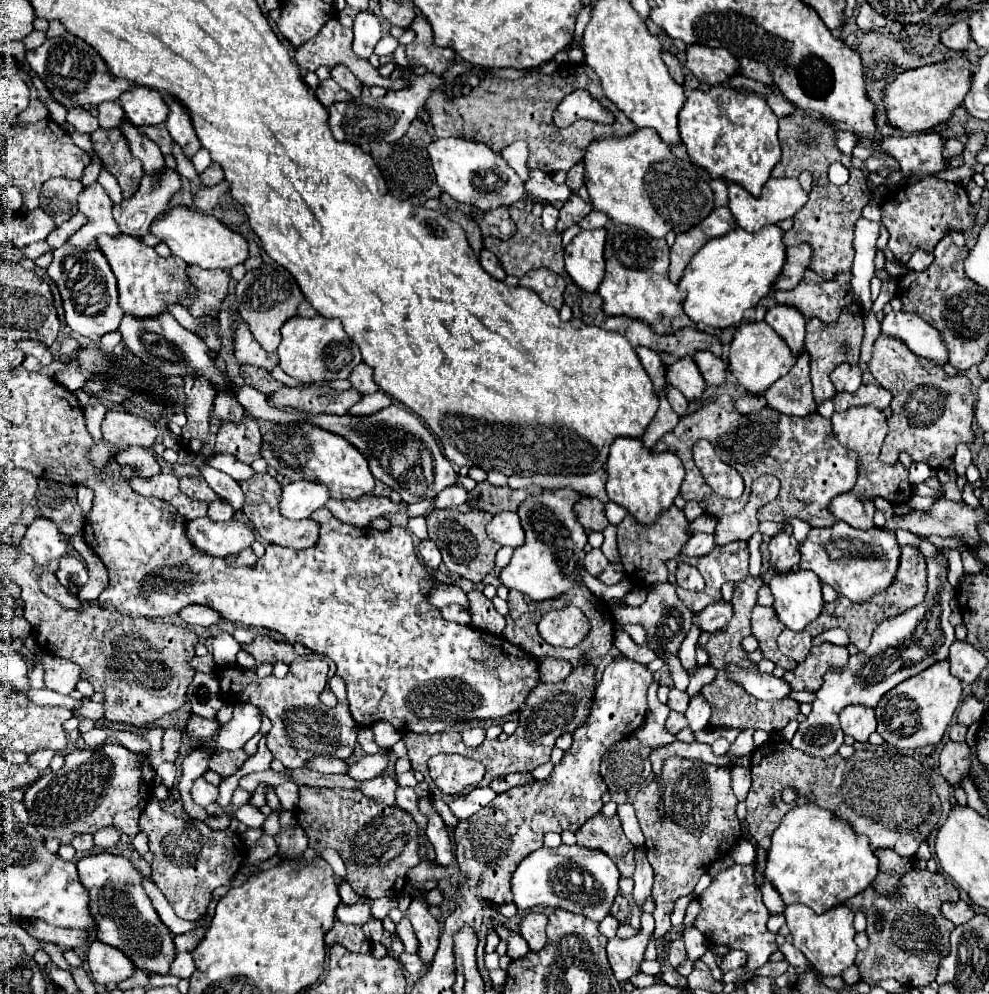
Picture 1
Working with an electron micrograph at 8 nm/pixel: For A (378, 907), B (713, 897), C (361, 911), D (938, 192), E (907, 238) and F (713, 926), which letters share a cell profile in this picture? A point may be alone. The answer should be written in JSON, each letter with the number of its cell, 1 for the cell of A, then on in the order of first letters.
{"A":1,"B":2,"C":3,"D":4,"E":4,"F":2}

